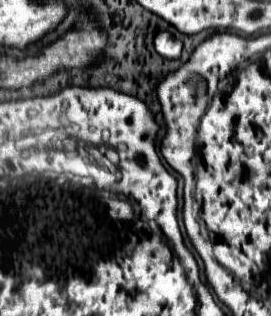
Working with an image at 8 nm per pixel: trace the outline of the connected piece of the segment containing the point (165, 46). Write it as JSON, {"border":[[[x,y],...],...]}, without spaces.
{"border":[[[161,32],[157,34],[157,52],[163,56],[163,58],[169,58],[169,60],[177,60],[181,56],[181,48],[183,48],[183,42],[179,38],[175,38],[173,34],[169,32]]]}

